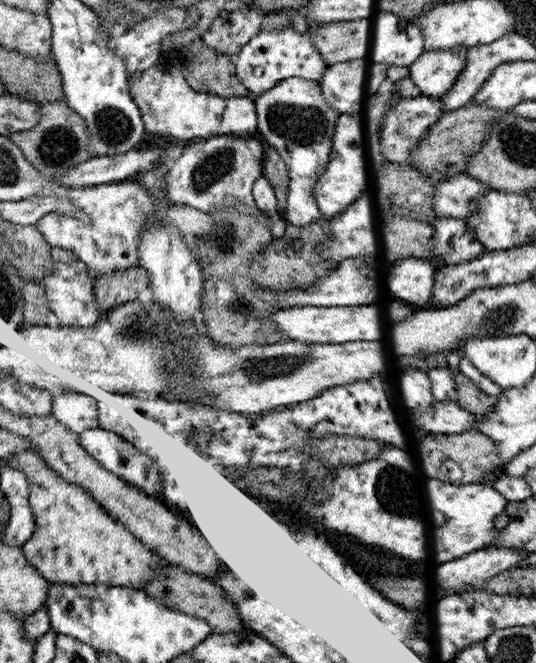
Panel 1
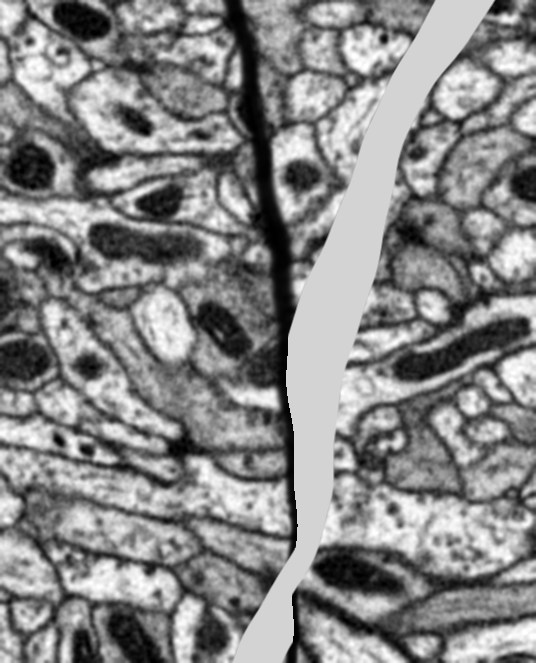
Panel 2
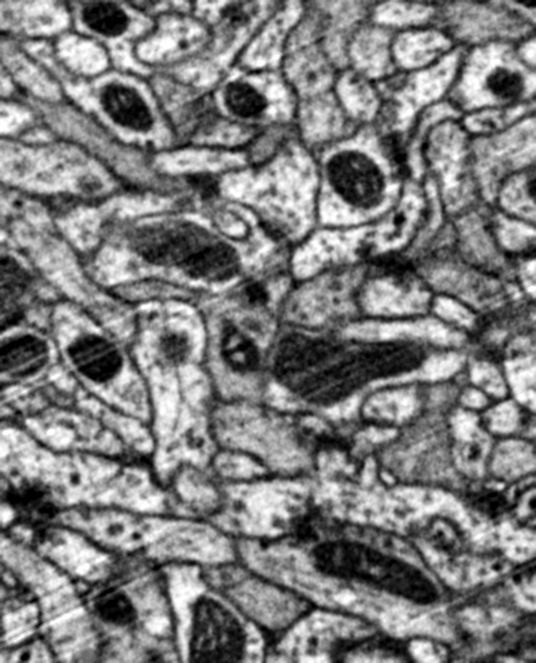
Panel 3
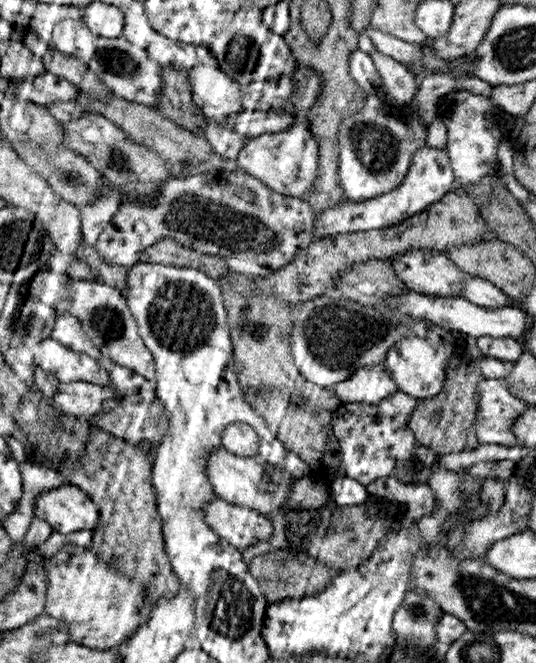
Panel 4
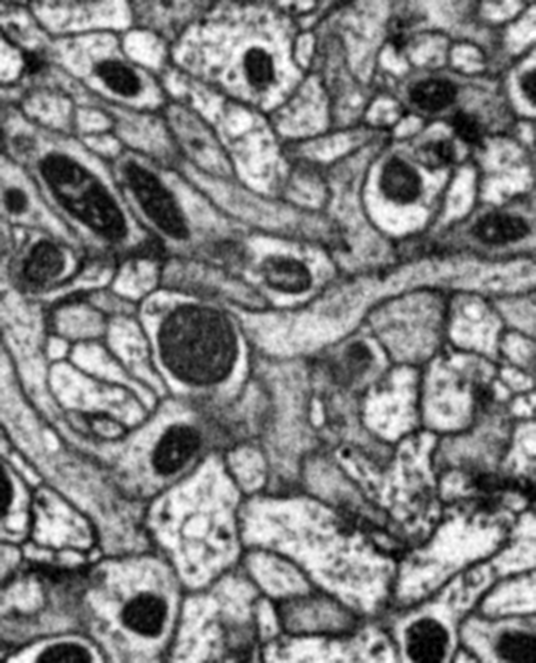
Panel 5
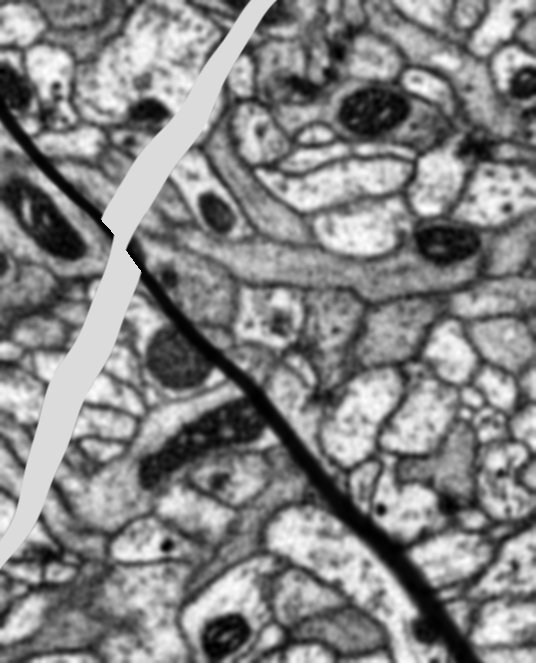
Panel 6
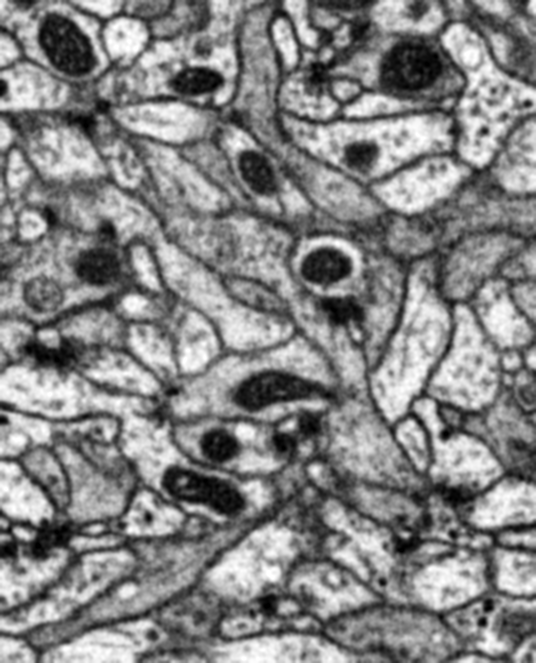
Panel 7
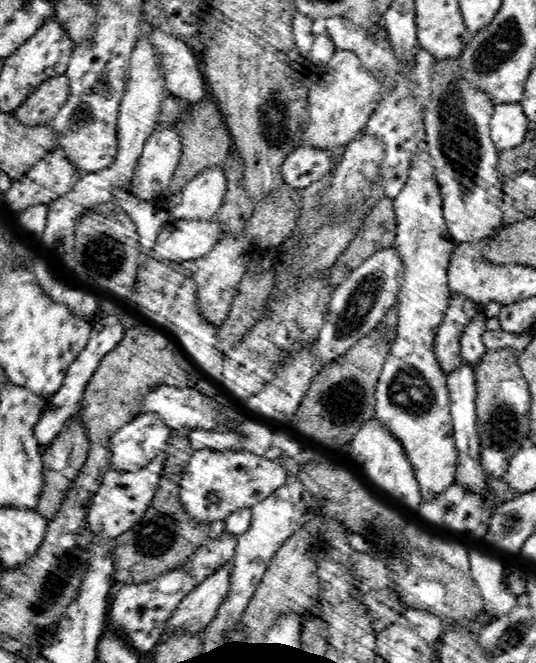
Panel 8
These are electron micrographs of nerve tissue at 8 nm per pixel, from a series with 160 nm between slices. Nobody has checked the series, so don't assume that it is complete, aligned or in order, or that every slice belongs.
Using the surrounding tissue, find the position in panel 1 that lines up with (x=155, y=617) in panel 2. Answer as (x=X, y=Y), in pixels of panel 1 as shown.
(x=146, y=649)

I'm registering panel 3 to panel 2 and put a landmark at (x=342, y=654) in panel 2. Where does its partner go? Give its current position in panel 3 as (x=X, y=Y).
(x=334, y=641)

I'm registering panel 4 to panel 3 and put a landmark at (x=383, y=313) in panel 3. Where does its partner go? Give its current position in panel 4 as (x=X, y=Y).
(x=397, y=279)

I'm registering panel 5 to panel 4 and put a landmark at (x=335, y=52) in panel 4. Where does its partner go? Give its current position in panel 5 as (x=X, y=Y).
(x=362, y=84)

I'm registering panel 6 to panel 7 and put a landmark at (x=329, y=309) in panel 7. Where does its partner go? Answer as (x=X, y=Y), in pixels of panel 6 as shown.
(x=288, y=360)

